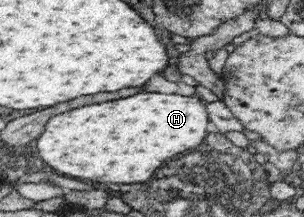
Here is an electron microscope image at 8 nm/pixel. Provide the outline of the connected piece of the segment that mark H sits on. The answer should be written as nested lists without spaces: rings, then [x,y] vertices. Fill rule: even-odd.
[[[145,92],[105,104],[91,104],[53,116],[37,137],[38,155],[49,168],[71,178],[135,184],[149,180],[157,168],[179,152],[202,145],[208,135],[206,102],[199,96]]]

